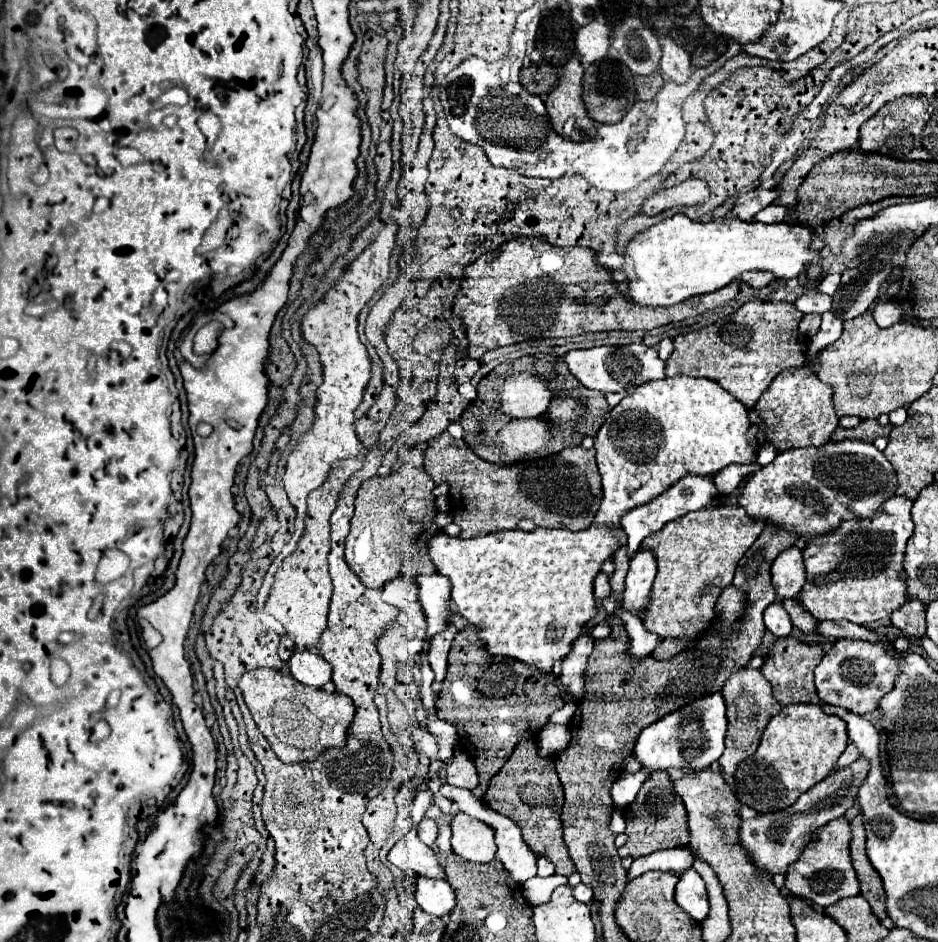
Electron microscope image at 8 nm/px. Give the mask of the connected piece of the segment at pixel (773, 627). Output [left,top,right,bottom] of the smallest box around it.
[764,602,792,638]

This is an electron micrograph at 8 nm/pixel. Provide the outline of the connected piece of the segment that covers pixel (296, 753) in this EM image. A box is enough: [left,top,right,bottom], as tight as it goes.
[240,668,356,764]

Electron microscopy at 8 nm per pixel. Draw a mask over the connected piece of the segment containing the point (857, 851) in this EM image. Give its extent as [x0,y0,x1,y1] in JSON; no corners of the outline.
[850,814,886,918]

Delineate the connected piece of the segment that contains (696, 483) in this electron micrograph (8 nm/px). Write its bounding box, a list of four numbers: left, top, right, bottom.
[620,474,720,556]

